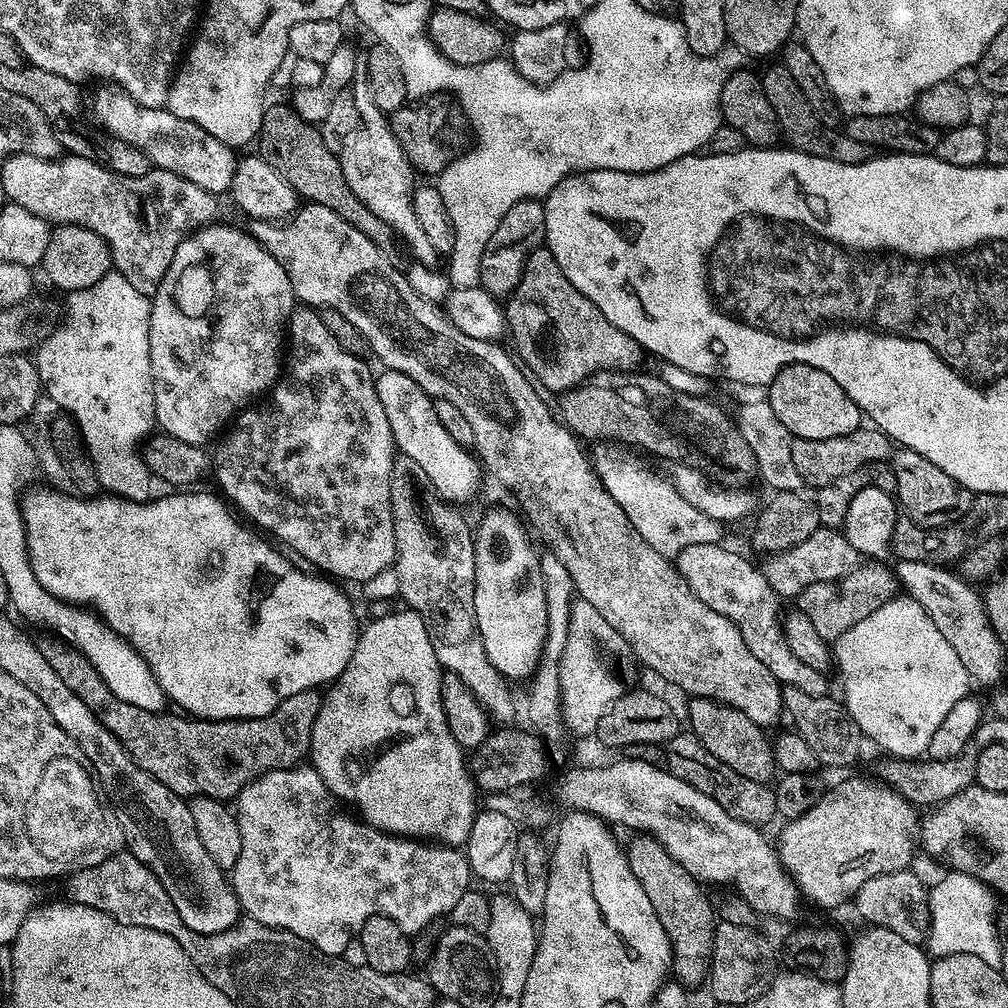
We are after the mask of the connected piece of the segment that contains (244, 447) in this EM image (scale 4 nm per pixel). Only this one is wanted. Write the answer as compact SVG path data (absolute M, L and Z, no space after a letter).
M300 306L292 313L286 325L286 371L271 389L273 408L249 407L235 417L234 423L223 433L224 441L220 444L216 456L214 452L214 476L220 488L257 524L269 532L269 537L277 536L284 543L285 549L293 548L306 558L314 569L321 568L321 573L329 577L337 576L340 580L356 580L363 582L381 574L396 562L396 535L394 534L394 510L390 484L398 459L398 449L394 442L394 434L390 430L390 418L386 418L386 410L382 410L382 398L378 398L376 376L368 369L367 359L350 354L338 346L334 334L326 330L319 311L311 306Z

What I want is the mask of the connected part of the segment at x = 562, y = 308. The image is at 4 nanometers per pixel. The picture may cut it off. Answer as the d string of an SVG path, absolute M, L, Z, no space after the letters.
M547 246L536 248L526 258L520 281L512 295L507 297L506 313L510 336L513 336L516 342L517 353L515 352L515 355L522 361L523 367L541 385L544 383L550 391L556 392L555 394L563 394L568 389L582 384L595 372L628 370L633 367L634 345L631 338L622 330L618 330L618 326L606 322L606 318L600 313L598 306L594 306L594 302L590 302L590 298L586 298L578 290L574 290L574 286L568 281L562 270L562 266L558 266L554 254Z

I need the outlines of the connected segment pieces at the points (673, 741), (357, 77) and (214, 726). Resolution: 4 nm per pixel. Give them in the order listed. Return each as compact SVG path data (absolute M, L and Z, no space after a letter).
M681 734L670 738L663 747L668 771L690 782L694 790L702 790L706 798L714 798L714 802L718 802L718 806L722 806L722 810L726 810L730 818L738 818L738 822L765 826L764 824L771 822L772 816L777 815L776 793L768 784L754 782L754 778L742 778L742 774L730 770L726 762L718 762L718 758L714 758L714 754L710 754L710 750L702 746L697 736Z
M357 70L351 82L350 91L354 94L354 106L358 106L360 125L346 138L338 154L342 174L346 174L346 182L350 190L358 194L361 202L370 206L370 210L374 210L374 214L378 214L378 218L382 218L382 222L386 222L386 226L390 226L403 243L404 240L408 243L413 256L411 259L415 263L436 268L438 254L430 238L426 238L426 230L422 230L412 206L414 191L412 163L406 158L394 134L389 117L382 110L378 110L378 106L374 106L374 94L370 94L367 71Z
M58 642L51 643L43 645L42 651L46 662L54 666L58 678L62 678L66 687L74 690L74 694L78 694L78 698L82 698L82 702L90 706L98 722L102 722L102 726L106 726L106 730L110 730L110 734L114 734L114 738L120 740L122 747L132 755L135 764L154 778L158 778L158 782L162 782L162 786L166 786L174 794L185 798L205 796L228 802L239 796L247 784L254 782L262 774L279 768L294 768L303 765L309 759L311 731L314 730L314 718L318 718L322 699L321 693L315 688L302 690L302 694L286 698L286 702L279 704L269 716L249 720L198 720L172 710L151 712L114 698L114 694L80 652L69 650Z

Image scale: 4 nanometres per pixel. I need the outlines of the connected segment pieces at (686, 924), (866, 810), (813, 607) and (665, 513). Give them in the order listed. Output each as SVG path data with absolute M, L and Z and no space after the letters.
M647 834L633 835L633 840L626 844L630 870L634 878L640 880L654 914L666 930L672 942L671 975L685 986L700 984L709 979L712 967L712 933L718 916L712 913L712 904L703 892L701 881L695 880L686 869L658 842L654 836Z
M852 776L849 780L844 780L841 784L836 784L825 791L823 798L817 802L810 810L806 810L806 814L802 814L802 818L794 818L787 821L783 826L784 829L780 832L780 844L778 840L778 851L780 853L780 860L783 861L785 867L792 873L795 882L801 888L801 891L808 897L808 895L817 900L826 908L836 908L839 904L844 904L855 897L857 890L862 886L862 882L870 882L870 878L878 878L882 874L890 874L891 872L903 872L909 867L908 864L912 860L912 855L915 854L916 848L918 852L918 837L922 832L922 820L916 812L918 812L917 805L911 804L910 801L901 793L896 791L891 784L880 780L867 780L864 776Z
M880 562L861 563L850 574L846 574L840 580L827 580L826 582L814 582L814 586L806 586L798 597L798 608L810 618L814 626L814 632L818 638L826 642L835 642L850 626L862 622L878 606L882 606L887 600L893 599L897 591L898 582L891 571L884 569L885 565Z
M616 442L597 444L600 445L590 452L590 456L602 486L608 491L610 498L614 498L614 502L622 508L626 518L630 518L638 534L642 534L642 538L646 538L646 542L650 542L650 546L654 546L658 554L677 558L688 546L721 543L721 521L690 506L690 502L686 502L686 498L682 498L682 494L676 489L675 483L669 477L667 480L662 473L655 472L643 455Z

